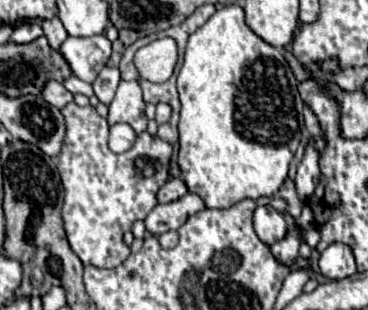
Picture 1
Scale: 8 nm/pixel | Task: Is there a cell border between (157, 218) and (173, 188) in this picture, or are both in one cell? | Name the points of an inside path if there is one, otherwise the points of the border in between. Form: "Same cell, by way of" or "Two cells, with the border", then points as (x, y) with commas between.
Two cells, with the border (158, 204), (177, 201), (189, 192)

